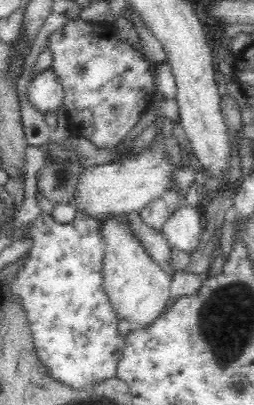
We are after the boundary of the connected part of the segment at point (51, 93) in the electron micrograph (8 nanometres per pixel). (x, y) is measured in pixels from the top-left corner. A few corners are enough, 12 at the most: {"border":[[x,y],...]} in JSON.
{"border":[[52,69],[37,74],[27,101],[41,115],[57,116],[65,91]]}

